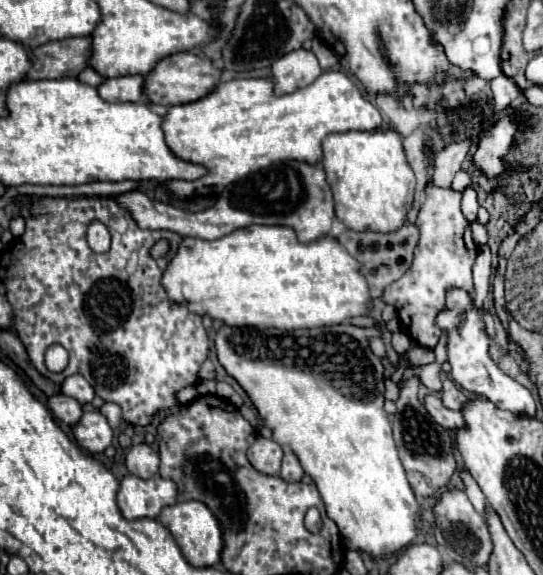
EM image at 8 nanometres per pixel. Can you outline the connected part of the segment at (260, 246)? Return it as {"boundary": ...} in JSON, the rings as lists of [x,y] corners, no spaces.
{"boundary":[[[250,225],[214,241],[184,237],[178,253],[166,267],[162,287],[172,301],[184,301],[188,303],[190,311],[208,315],[230,327],[324,327],[340,325],[352,317],[368,313],[372,299],[360,267],[362,265],[346,251],[346,247],[342,247],[330,235],[324,235],[312,243],[300,243],[292,227]]]}

